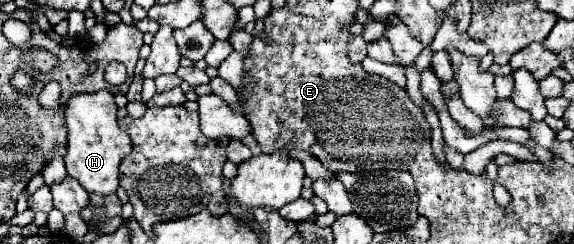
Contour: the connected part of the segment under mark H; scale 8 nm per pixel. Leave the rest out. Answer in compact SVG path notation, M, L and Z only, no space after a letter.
M100 90L94 94L76 94L68 100L64 108L68 126L68 154L64 156L66 170L88 192L102 196L116 192L120 178L120 162L132 152L130 136L120 130L116 112L118 106L114 104L114 94L108 90Z

